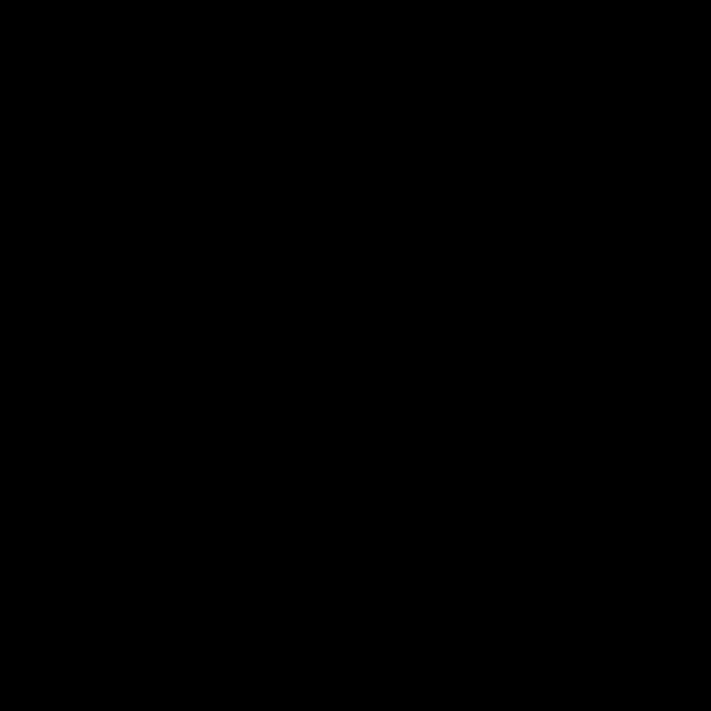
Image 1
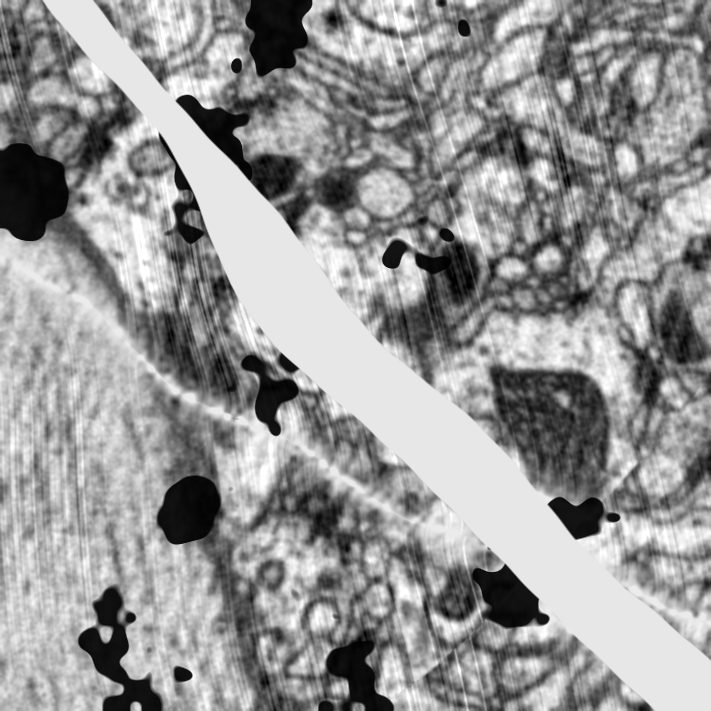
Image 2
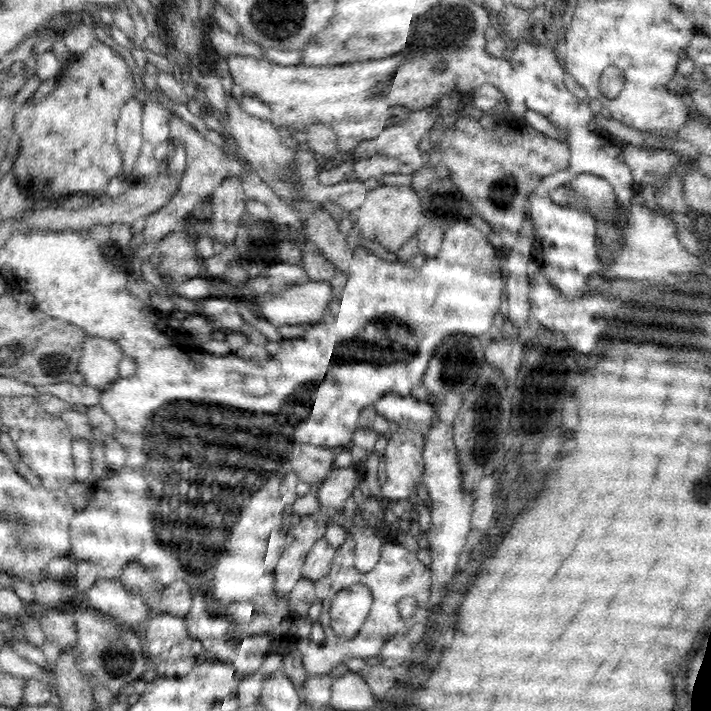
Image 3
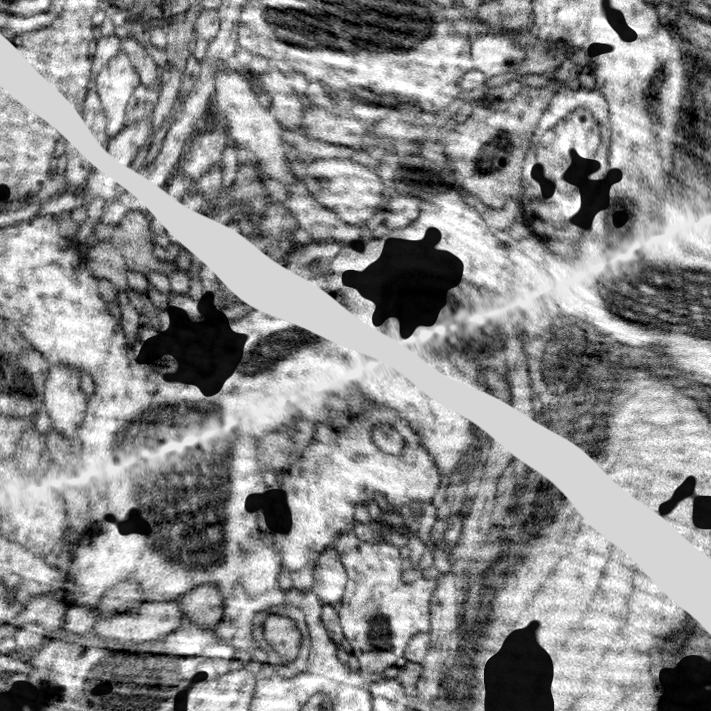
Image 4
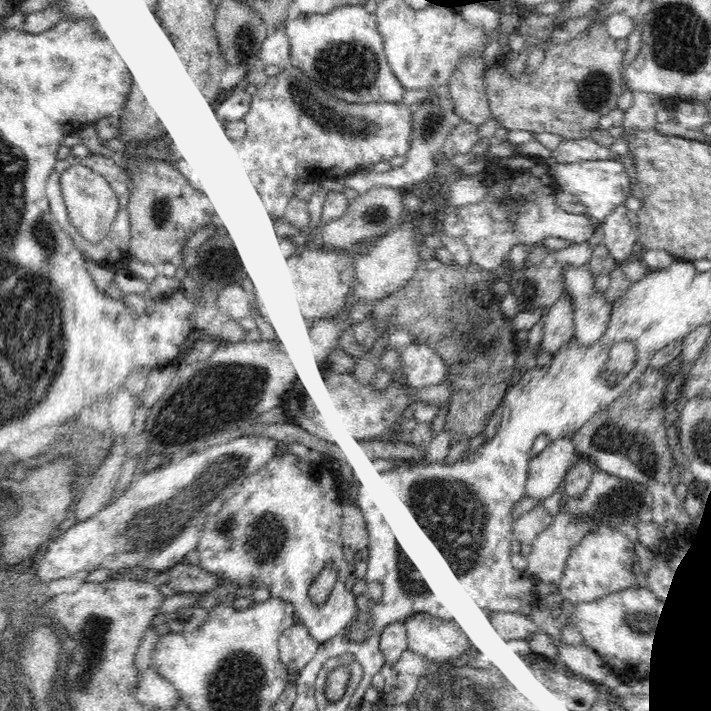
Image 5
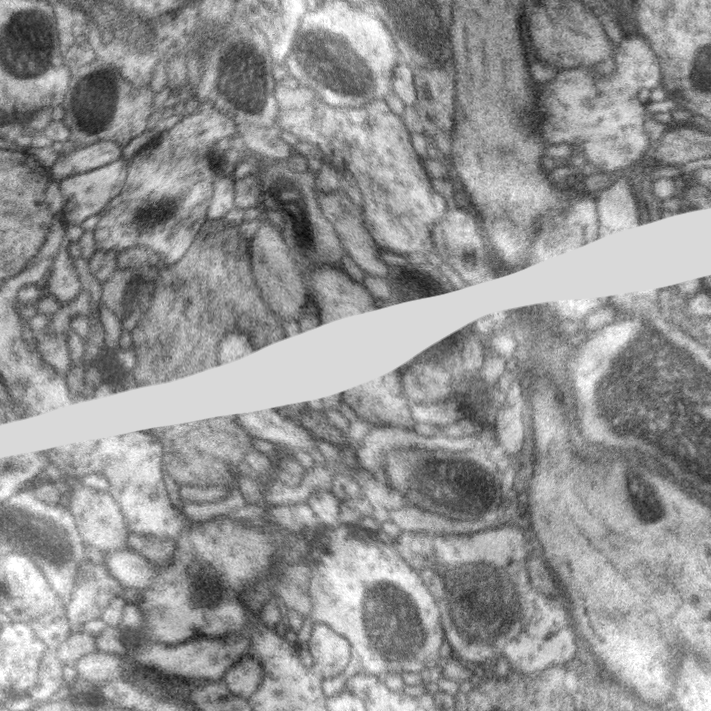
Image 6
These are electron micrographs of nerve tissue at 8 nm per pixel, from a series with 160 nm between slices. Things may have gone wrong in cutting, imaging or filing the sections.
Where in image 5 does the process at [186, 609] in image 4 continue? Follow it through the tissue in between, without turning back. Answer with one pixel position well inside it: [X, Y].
[393, 639]

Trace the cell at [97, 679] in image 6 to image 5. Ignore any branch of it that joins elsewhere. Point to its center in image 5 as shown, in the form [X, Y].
[506, 625]

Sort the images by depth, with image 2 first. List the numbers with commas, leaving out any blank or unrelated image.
2, 3, 4, 5, 6

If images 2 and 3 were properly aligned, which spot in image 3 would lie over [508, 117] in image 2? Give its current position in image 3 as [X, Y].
[238, 162]

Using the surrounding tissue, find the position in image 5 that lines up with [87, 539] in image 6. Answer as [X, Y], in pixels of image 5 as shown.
[545, 513]

